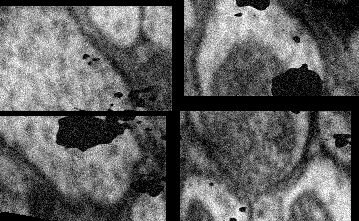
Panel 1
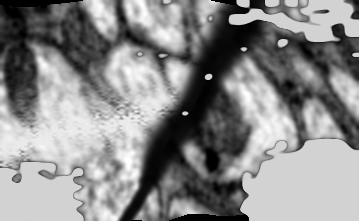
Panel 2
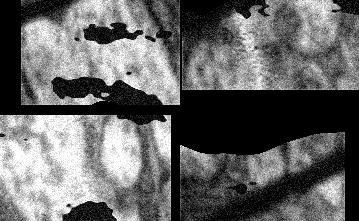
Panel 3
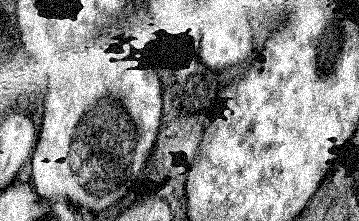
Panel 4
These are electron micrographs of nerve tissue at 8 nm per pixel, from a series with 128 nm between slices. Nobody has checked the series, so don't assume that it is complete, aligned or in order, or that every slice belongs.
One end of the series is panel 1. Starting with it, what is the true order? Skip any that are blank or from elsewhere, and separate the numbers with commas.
1, 4, 2, 3

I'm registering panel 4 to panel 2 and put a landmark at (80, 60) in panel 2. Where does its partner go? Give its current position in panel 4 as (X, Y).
(274, 44)

